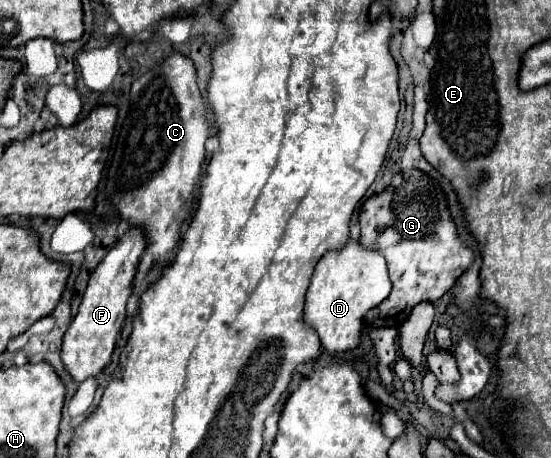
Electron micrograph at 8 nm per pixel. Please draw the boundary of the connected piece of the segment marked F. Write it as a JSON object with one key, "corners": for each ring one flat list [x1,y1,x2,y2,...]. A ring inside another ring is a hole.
{"corners":[[130,227,128,233,108,251,108,255,90,275,78,315,72,319,62,343,62,363,76,385,84,383,88,377,96,379,112,355,116,335,122,329,126,317,126,301,132,293,132,279,144,253,144,241,146,237,142,231]]}

